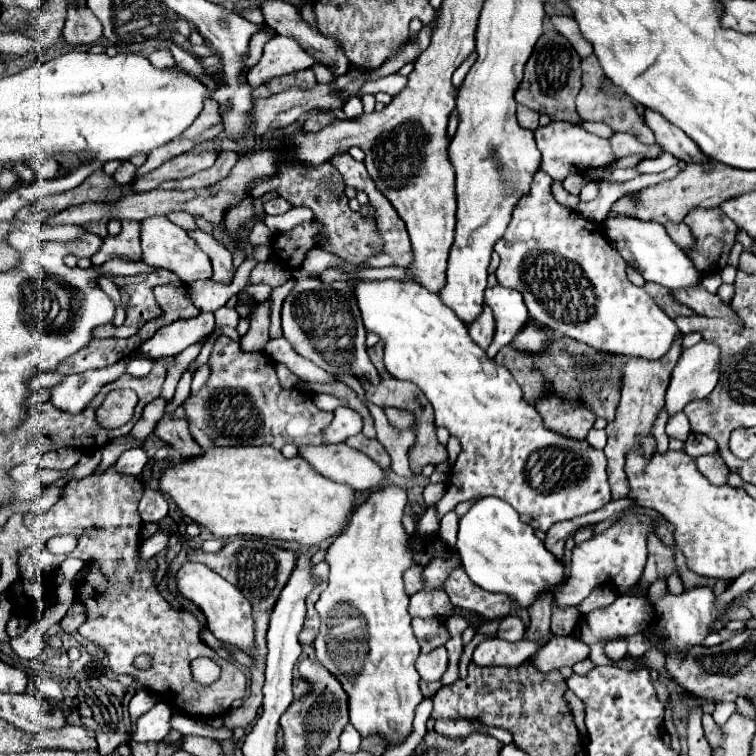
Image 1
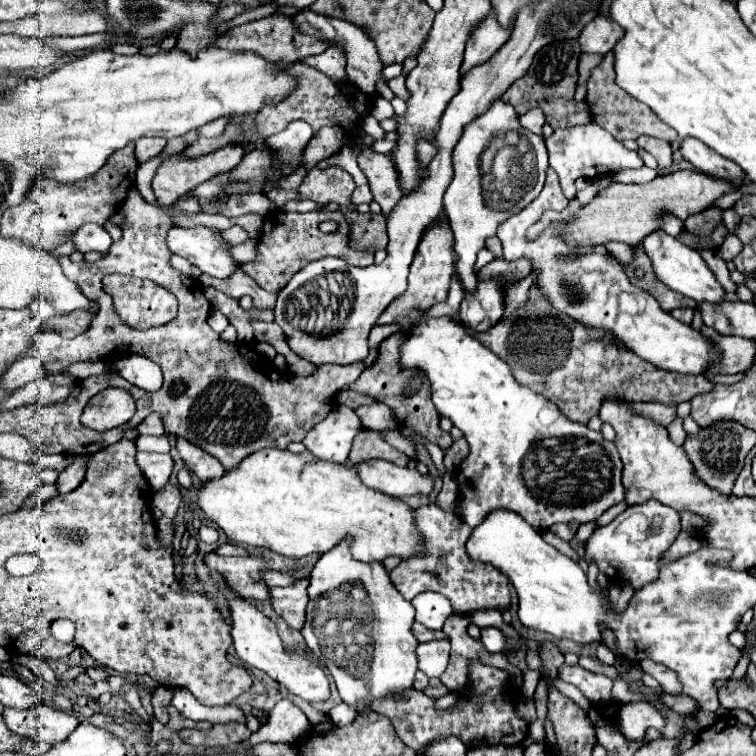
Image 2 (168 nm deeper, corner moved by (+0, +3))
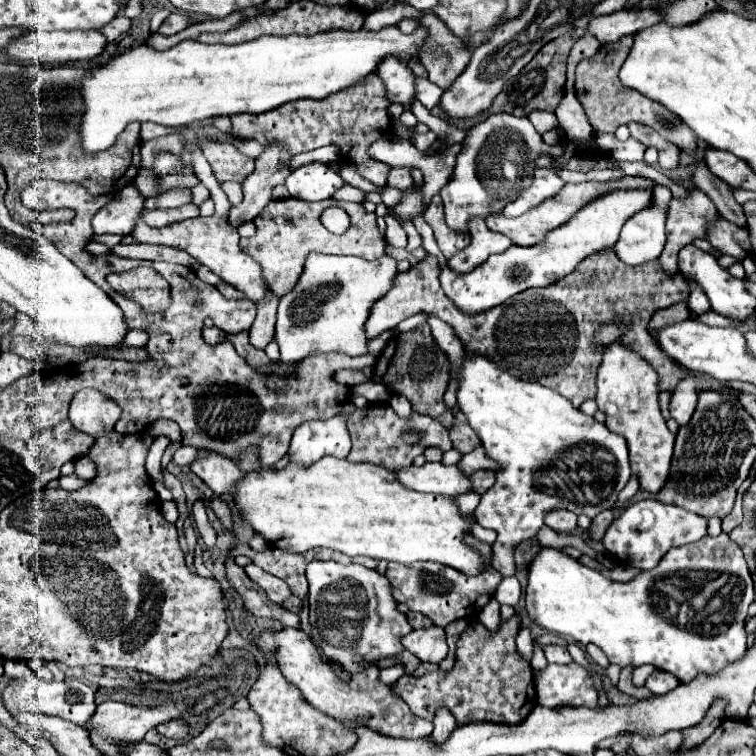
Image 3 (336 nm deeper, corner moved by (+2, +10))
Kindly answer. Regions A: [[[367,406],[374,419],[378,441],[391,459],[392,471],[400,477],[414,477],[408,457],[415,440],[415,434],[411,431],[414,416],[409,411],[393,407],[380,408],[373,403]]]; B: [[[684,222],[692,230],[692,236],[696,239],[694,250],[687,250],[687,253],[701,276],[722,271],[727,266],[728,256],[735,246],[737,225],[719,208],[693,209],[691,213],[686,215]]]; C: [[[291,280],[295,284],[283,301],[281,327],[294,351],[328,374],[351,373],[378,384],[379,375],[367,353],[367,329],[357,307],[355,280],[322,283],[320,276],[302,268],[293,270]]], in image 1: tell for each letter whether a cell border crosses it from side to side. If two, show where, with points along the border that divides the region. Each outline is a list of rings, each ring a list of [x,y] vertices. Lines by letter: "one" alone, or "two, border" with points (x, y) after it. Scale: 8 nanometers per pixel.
A: two, border (383, 408), (385, 417), (392, 424), (398, 428), (410, 429)
B: one
C: one

